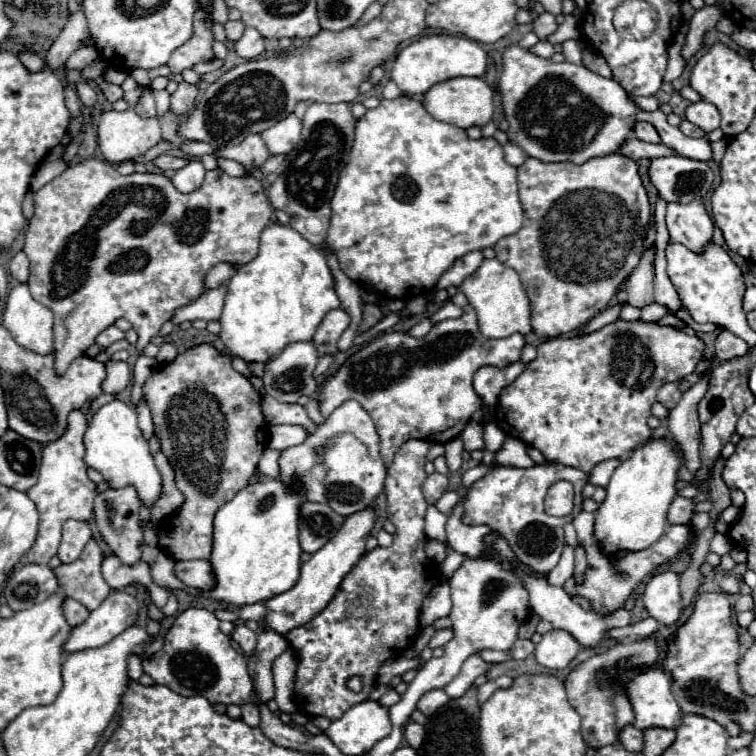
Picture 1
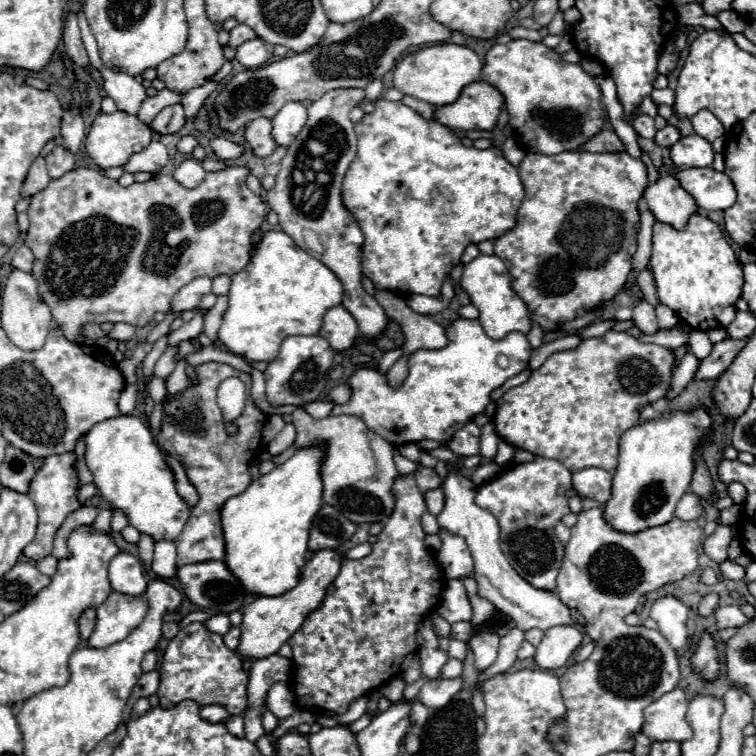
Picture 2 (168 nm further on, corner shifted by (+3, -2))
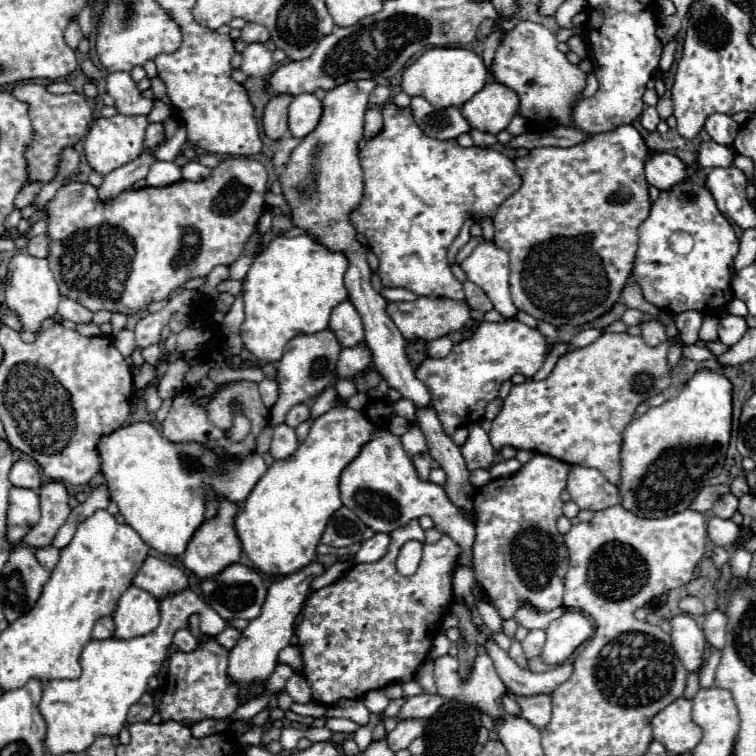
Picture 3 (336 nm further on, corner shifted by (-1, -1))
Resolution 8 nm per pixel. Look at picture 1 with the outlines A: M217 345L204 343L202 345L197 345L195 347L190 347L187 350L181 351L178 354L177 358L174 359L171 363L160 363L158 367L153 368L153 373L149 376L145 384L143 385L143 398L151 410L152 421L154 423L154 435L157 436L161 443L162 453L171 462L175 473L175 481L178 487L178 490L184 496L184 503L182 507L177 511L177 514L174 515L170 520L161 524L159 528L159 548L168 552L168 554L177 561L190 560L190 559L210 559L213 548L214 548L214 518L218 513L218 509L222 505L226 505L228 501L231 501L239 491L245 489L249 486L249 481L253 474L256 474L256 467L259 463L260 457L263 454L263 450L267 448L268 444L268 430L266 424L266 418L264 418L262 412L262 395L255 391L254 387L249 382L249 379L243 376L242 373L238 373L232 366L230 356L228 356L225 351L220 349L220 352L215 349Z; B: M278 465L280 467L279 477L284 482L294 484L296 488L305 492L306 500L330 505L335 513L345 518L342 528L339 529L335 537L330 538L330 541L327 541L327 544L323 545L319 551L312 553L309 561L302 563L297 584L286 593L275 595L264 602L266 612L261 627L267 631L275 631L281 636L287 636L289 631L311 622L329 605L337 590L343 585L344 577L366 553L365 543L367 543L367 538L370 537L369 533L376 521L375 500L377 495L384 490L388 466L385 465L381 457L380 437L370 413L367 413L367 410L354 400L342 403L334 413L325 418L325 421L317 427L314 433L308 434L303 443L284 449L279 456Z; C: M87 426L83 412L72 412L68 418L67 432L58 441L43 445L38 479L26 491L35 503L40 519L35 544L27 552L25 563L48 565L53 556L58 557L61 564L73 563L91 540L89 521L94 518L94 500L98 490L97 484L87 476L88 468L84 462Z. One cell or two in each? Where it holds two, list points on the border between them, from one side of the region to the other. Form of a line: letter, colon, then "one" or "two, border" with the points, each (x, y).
A: one
B: two, border (373, 508), (364, 508), (361, 511), (353, 512), (345, 518)
C: two, border (88, 522), (86, 520), (69, 518), (61, 526), (61, 538), (56, 555)

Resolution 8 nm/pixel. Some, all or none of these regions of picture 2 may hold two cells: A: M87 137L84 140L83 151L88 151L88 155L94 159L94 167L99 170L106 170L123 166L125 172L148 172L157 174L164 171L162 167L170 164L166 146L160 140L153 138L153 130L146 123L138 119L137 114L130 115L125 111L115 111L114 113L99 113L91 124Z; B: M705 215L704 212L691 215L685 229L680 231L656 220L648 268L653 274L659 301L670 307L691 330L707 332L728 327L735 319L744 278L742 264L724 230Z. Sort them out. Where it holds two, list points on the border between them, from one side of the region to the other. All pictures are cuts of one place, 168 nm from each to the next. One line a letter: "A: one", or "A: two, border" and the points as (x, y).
A: two, border (154, 139), (143, 149), (137, 151), (123, 166)
B: one

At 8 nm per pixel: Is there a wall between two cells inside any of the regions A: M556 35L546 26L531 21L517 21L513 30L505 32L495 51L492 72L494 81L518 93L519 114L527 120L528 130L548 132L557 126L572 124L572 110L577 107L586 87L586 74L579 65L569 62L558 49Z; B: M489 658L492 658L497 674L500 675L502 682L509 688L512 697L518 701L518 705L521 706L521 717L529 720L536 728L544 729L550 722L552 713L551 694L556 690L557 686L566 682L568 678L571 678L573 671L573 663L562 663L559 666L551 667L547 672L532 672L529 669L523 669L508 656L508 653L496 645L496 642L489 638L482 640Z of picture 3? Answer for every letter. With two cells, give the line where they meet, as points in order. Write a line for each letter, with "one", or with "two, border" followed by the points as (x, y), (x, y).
A: one
B: two, border (550, 695), (547, 693), (536, 693), (526, 696), (514, 694), (512, 696)

